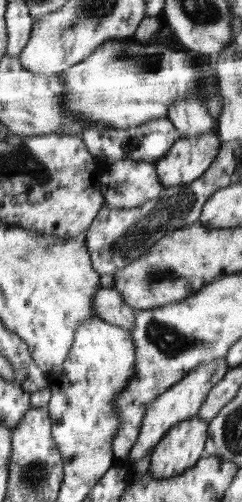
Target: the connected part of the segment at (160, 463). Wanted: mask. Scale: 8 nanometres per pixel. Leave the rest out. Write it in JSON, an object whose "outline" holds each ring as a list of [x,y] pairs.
{"outline":[[[198,415],[172,427],[149,455],[147,472],[155,479],[169,479],[195,466],[203,457],[208,423]]]}

